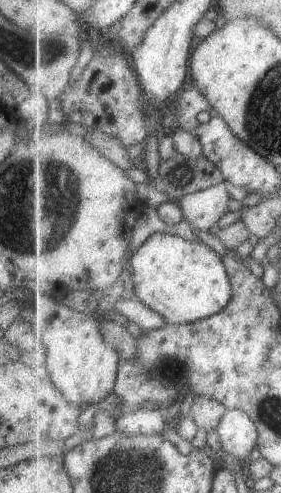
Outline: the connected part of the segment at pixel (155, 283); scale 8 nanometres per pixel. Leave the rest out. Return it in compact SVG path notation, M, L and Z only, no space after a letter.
M171 233L154 234L133 255L138 300L158 312L167 323L189 324L223 312L232 301L234 286L217 250Z

